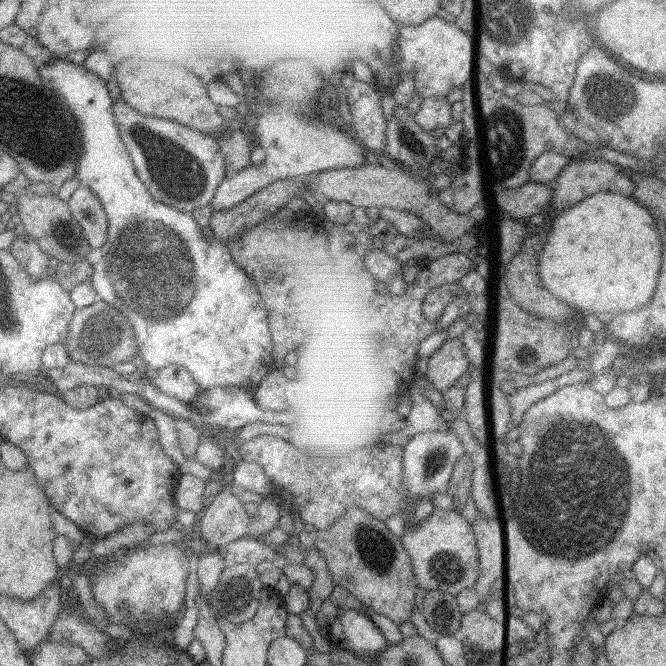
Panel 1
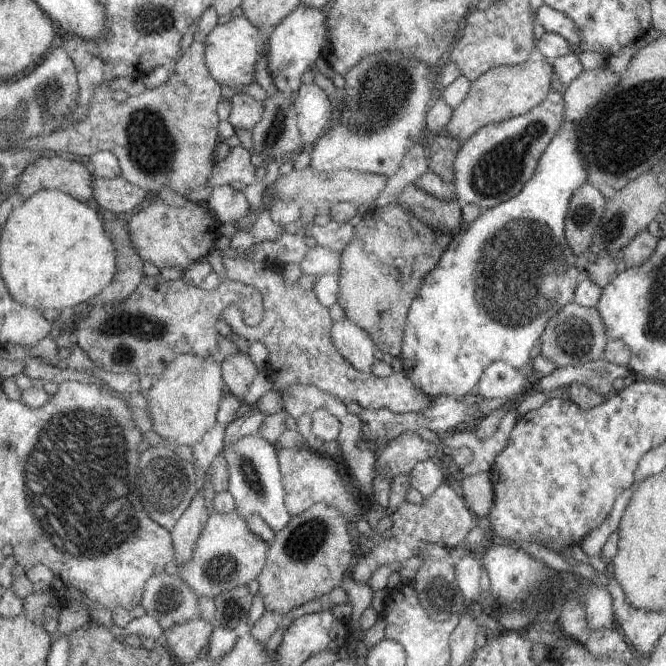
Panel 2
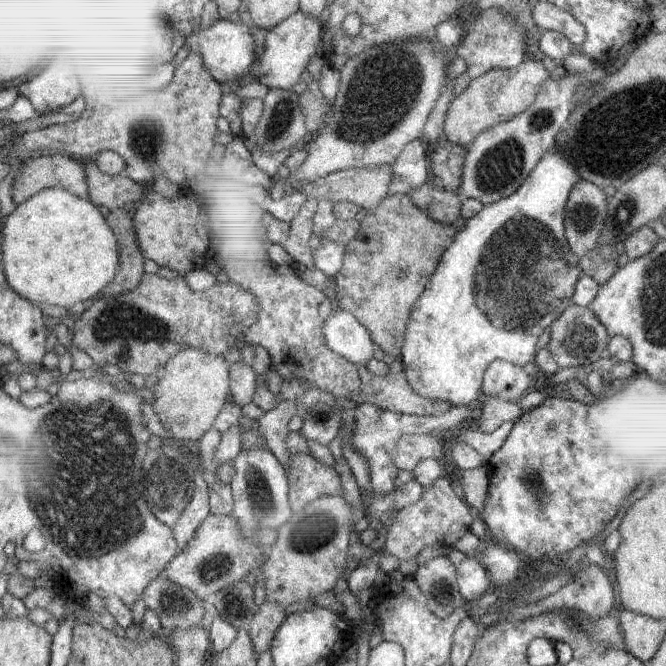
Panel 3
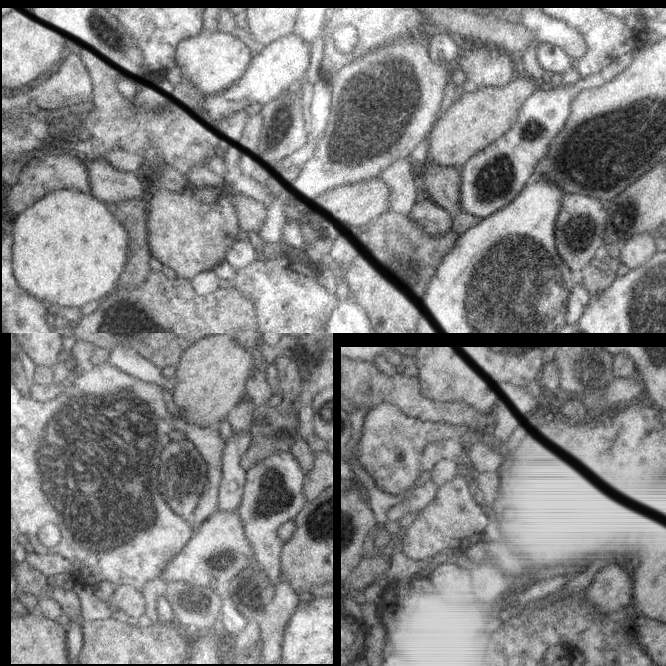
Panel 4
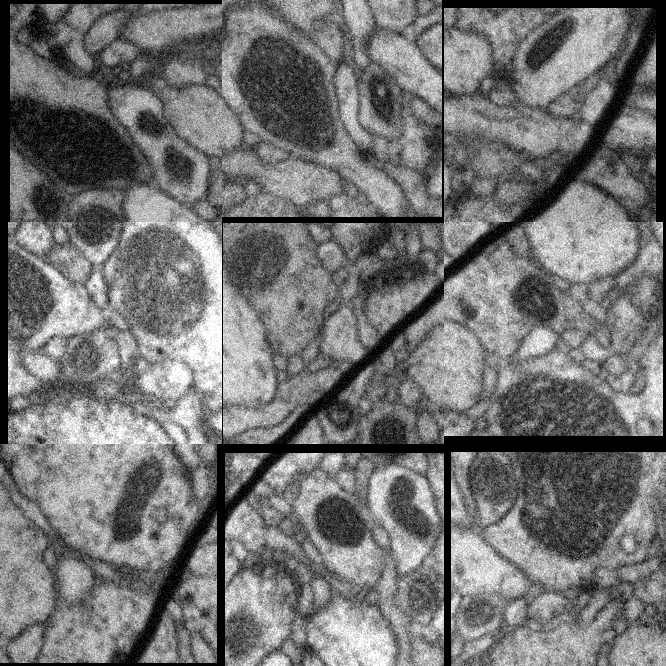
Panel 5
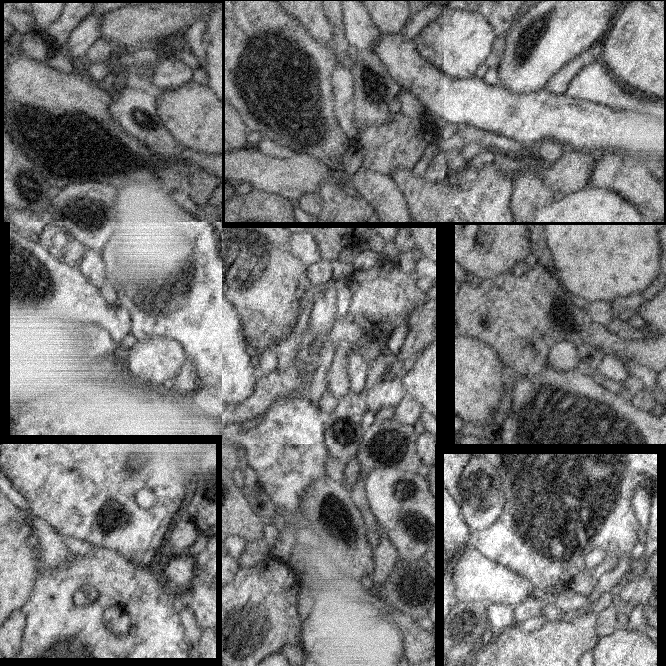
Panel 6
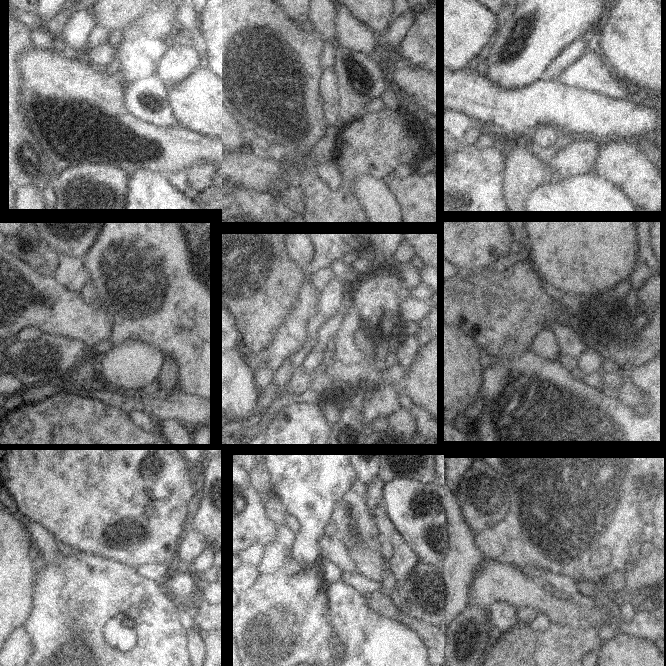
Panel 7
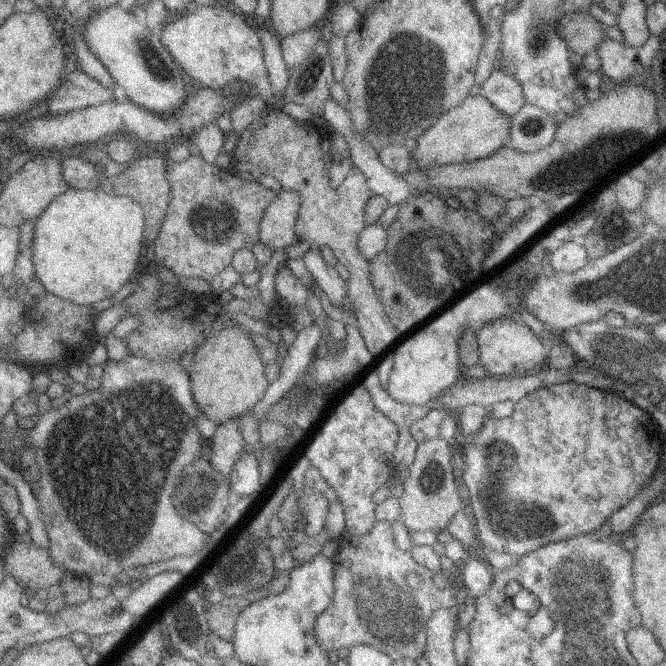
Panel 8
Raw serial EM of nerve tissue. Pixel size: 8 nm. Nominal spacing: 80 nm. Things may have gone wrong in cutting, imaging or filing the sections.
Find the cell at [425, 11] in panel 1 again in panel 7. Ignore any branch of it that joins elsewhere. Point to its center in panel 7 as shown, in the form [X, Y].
[372, 2]

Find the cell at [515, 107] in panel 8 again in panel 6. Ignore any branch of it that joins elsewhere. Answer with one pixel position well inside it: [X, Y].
[170, 74]

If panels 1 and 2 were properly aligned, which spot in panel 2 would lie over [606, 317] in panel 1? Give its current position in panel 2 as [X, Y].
[48, 316]

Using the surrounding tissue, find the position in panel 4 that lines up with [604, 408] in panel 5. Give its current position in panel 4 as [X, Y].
[62, 418]

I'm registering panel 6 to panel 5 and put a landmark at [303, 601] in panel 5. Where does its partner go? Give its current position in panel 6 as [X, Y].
[300, 601]

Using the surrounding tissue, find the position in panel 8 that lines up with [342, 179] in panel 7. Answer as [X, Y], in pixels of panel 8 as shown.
[320, 187]

